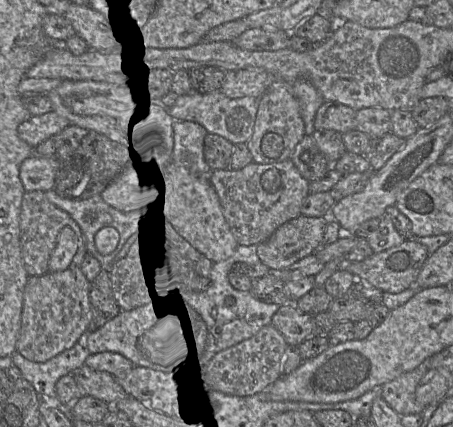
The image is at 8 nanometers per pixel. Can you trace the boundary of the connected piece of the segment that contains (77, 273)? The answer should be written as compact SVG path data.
M85 239L78 240L78 244L79 248L66 270L29 276L26 283L16 351L31 362L43 363L52 359L72 348L87 332L91 311L91 283L81 270L81 264L87 255Z

